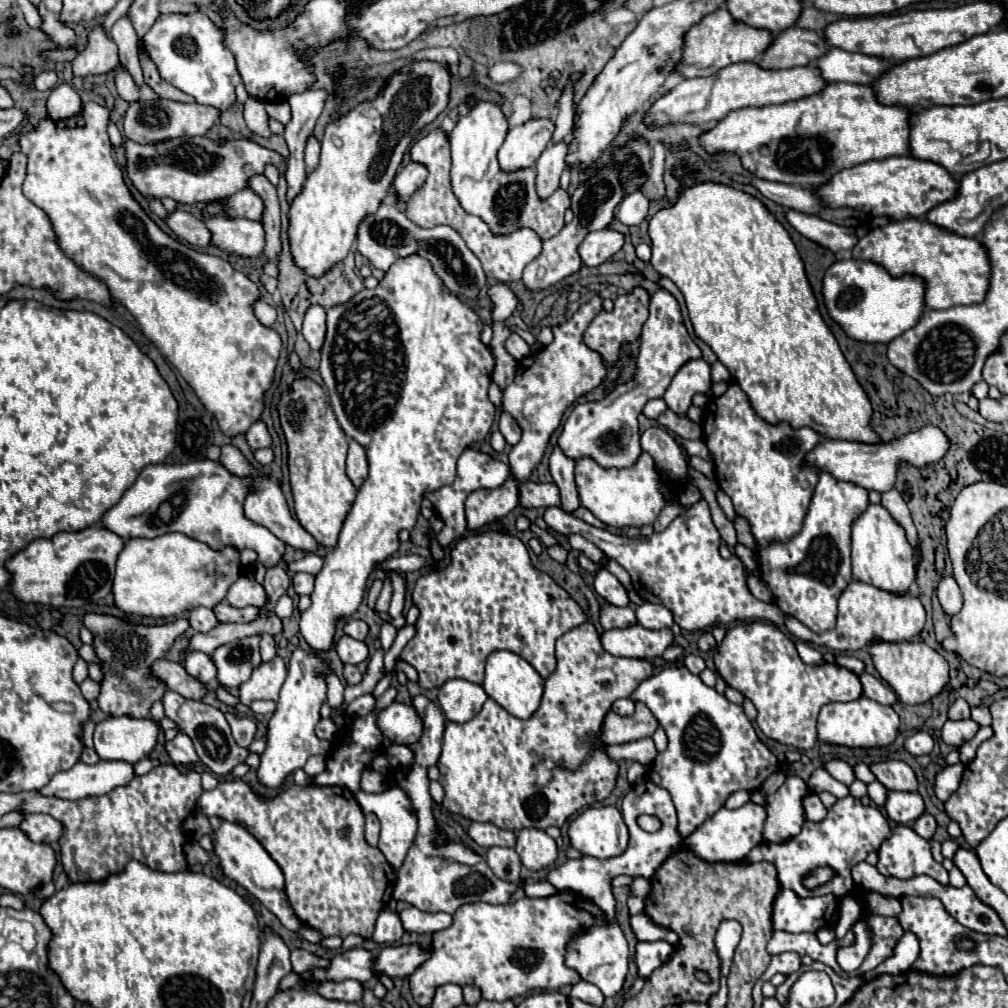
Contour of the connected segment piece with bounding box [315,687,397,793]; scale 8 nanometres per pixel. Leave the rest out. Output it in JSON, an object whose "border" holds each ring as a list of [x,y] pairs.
{"border":[[[389,687],[381,697],[377,697],[377,705],[375,705],[375,711],[371,711],[369,715],[365,717],[355,717],[353,719],[353,725],[347,729],[347,735],[353,739],[351,745],[345,745],[343,741],[339,741],[337,749],[327,757],[327,769],[315,777],[315,783],[317,785],[339,785],[339,787],[347,787],[351,789],[353,793],[359,791],[359,779],[361,779],[361,773],[365,769],[369,769],[369,763],[371,759],[381,751],[381,745],[383,745],[383,735],[377,727],[377,711],[381,707],[389,707],[393,701],[395,701],[395,689]]]}

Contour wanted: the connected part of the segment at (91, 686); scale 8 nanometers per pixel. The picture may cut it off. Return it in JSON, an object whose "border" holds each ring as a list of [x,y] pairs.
{"border":[[[85,679],[83,683],[81,683],[81,693],[83,693],[83,697],[87,699],[87,701],[93,701],[93,699],[97,699],[99,697],[99,683],[95,683],[93,679]]]}

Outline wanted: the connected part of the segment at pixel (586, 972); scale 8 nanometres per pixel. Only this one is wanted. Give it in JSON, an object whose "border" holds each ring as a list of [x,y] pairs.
{"border":[[[609,923],[605,927],[589,927],[581,935],[573,937],[567,951],[567,965],[573,967],[583,981],[597,985],[605,997],[615,997],[623,989],[623,981],[627,975],[629,963],[629,947],[617,923]]]}

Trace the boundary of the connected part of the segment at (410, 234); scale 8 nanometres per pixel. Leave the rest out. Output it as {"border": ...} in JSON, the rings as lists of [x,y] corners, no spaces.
{"border":[[[381,203],[379,211],[375,215],[369,215],[363,219],[361,227],[359,227],[359,237],[357,237],[357,247],[359,253],[365,255],[373,267],[381,269],[381,271],[389,271],[389,267],[401,259],[401,257],[409,257],[409,255],[419,255],[425,261],[431,263],[433,271],[437,273],[437,277],[443,281],[443,285],[457,297],[465,297],[465,299],[479,299],[479,293],[483,291],[483,287],[487,285],[487,277],[483,273],[481,261],[473,255],[473,251],[465,245],[465,241],[461,239],[461,235],[457,231],[453,231],[451,227],[431,227],[431,229],[423,229],[417,227],[415,223],[411,223],[403,209],[395,203]]]}

